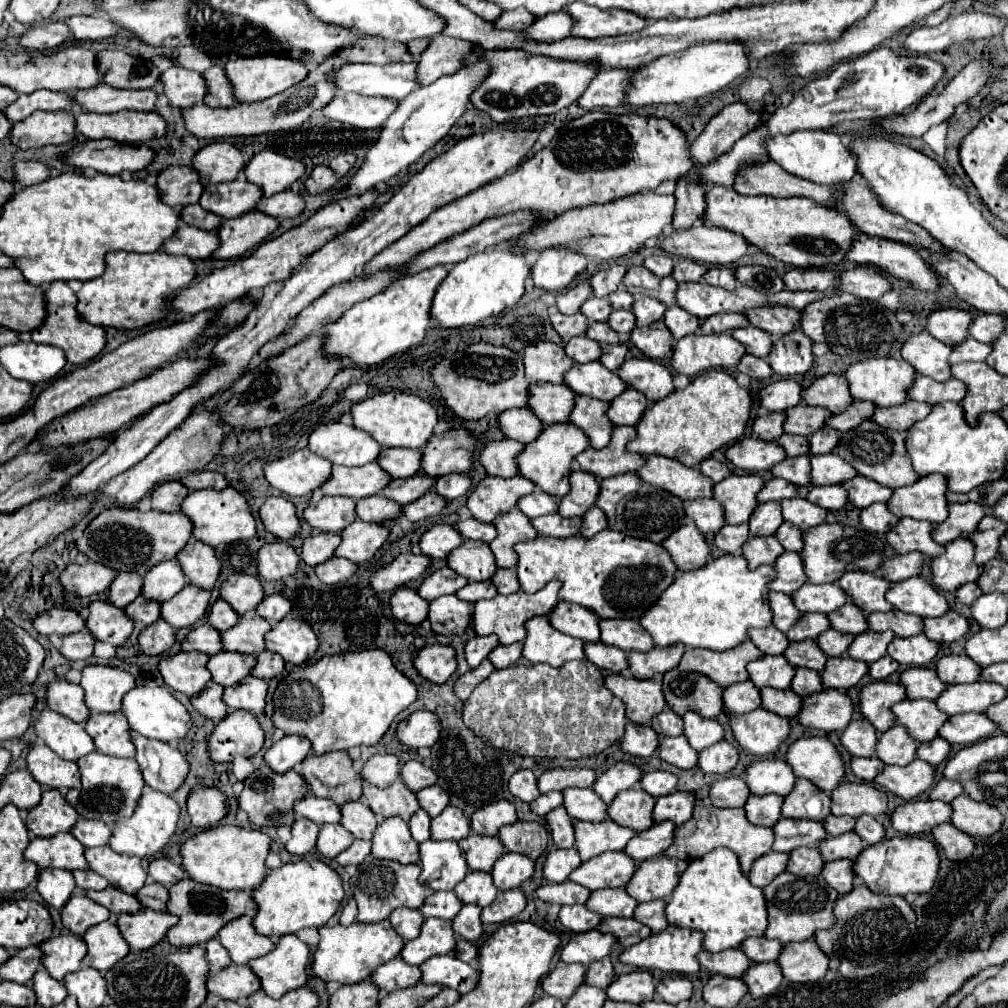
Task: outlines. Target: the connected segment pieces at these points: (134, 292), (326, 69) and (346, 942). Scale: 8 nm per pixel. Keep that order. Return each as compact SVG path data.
M162 249L142 255L112 251L106 255L106 271L94 281L86 281L78 291L76 309L92 325L118 329L142 327L158 321L162 311L166 311L166 303L182 291L182 287L188 287L194 275L196 267L190 257L168 255Z
M330 57L330 59L326 59L326 63L318 65L314 71L310 71L310 75L302 83L298 83L274 97L254 101L254 103L240 103L230 109L214 109L214 107L208 107L206 103L198 103L190 109L184 109L186 129L196 137L232 137L232 135L276 133L276 131L300 127L304 121L310 119L310 115L314 111L324 109L326 103L330 103L334 99L338 87L332 81L328 81L328 77L336 69L340 69L340 65L336 63L336 57Z
M386 919L382 923L374 923L374 925L358 923L358 921L348 927L324 925L318 929L318 933L320 933L320 943L312 957L310 971L314 977L318 977L322 981L338 981L342 985L366 981L376 967L394 959L404 945L402 937L394 933L394 929L390 927L390 921L386 921Z

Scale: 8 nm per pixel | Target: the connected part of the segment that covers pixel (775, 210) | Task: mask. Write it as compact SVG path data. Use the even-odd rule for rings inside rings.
M712 187L706 193L706 199L706 221L742 235L748 243L760 247L762 253L794 267L838 265L846 259L854 239L862 235L846 213L814 203L812 199L766 199L764 195L746 197L736 193L732 187Z

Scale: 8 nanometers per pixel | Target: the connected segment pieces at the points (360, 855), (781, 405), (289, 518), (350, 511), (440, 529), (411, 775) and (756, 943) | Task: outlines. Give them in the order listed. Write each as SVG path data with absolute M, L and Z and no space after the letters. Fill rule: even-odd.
M354 839L354 843L352 843L348 849L344 849L344 851L336 857L336 861L338 861L342 867L346 867L346 865L358 865L358 863L362 863L362 859L370 853L370 847L372 847L370 841Z
M780 379L776 383L762 387L758 397L760 405L774 405L774 407L764 407L766 411L784 411L802 401L802 387L792 379Z
M268 497L258 513L266 531L278 539L290 539L300 531L296 509L286 497Z
M322 497L318 503L310 503L304 509L304 521L312 529L340 533L356 521L354 505L356 503L348 497Z
M432 525L420 537L420 549L424 555L432 559L444 559L450 551L454 551L462 543L462 535L450 525Z
M408 761L402 765L402 773L400 773L400 779L404 781L406 787L410 787L410 791L420 791L422 787L428 787L428 785L434 785L436 783L436 775L430 767L422 765L420 761Z
M750 937L750 939L746 939L746 943L740 945L740 949L746 953L746 957L750 961L766 963L766 961L778 959L778 955L782 951L782 943L770 941L766 937Z

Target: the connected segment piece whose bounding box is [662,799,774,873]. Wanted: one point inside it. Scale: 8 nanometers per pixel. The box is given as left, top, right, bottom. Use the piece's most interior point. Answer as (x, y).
(710, 827)

